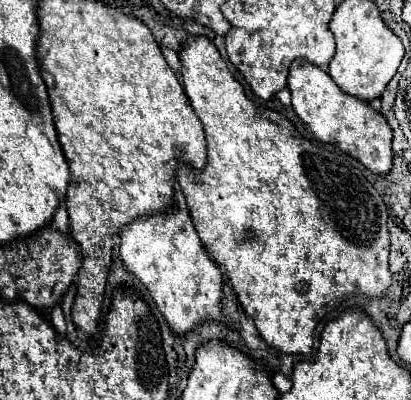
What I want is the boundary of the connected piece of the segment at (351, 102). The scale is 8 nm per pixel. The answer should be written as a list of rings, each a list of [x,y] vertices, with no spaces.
[[[295,60],[291,64],[287,88],[291,90],[293,110],[317,140],[335,142],[343,152],[357,158],[375,174],[387,174],[391,170],[391,128],[387,120],[369,106],[369,102],[343,94],[325,70],[307,60]]]

